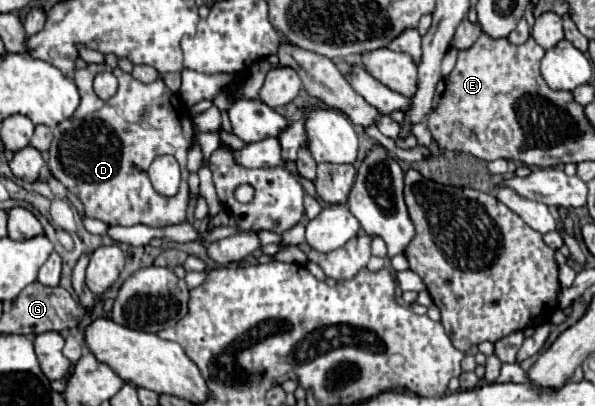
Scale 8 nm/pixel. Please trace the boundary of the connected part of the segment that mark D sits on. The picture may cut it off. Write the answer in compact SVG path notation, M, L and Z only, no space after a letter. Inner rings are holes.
M88 65L86 69L74 71L74 83L80 91L80 105L70 119L62 121L54 129L54 141L50 147L50 159L48 167L50 173L70 191L74 193L86 209L86 217L100 219L108 225L150 225L150 227L162 227L162 225L176 225L186 221L186 205L188 205L188 169L186 169L186 153L190 145L194 143L194 125L192 117L188 115L184 103L164 85L162 79L156 79L154 83L142 83L134 79L130 73L124 73L122 69L112 69L112 73L118 79L118 91L108 101L98 99L98 95L92 89L92 81L96 73L106 71L106 65ZM158 155L174 155L180 163L182 171L182 185L176 197L162 197L154 191L148 179L148 167Z

